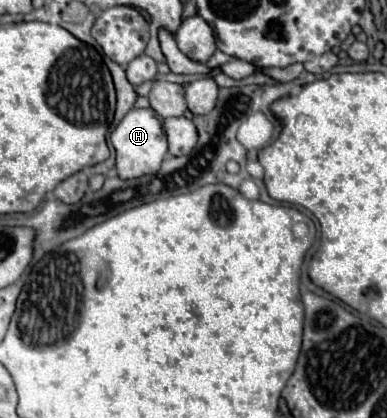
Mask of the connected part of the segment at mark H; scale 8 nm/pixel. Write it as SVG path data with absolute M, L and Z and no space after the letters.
M133 108L111 132L111 144L117 152L117 174L123 180L139 178L145 174L155 174L167 154L167 138L163 122L157 118L153 108Z

